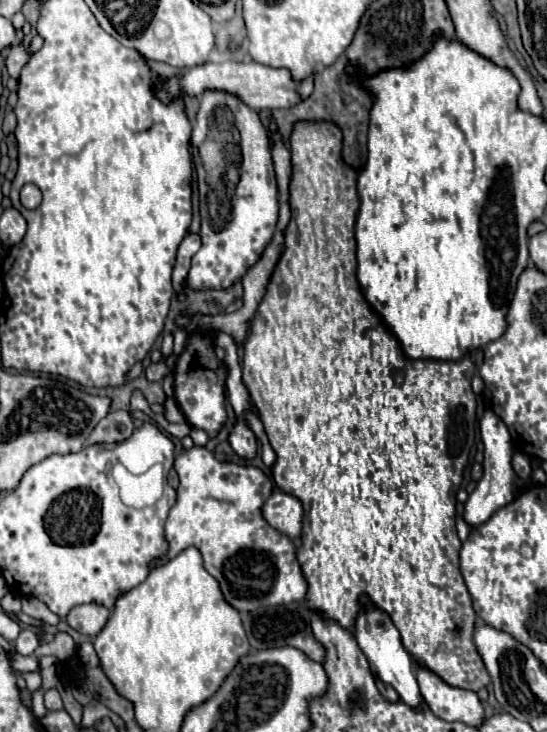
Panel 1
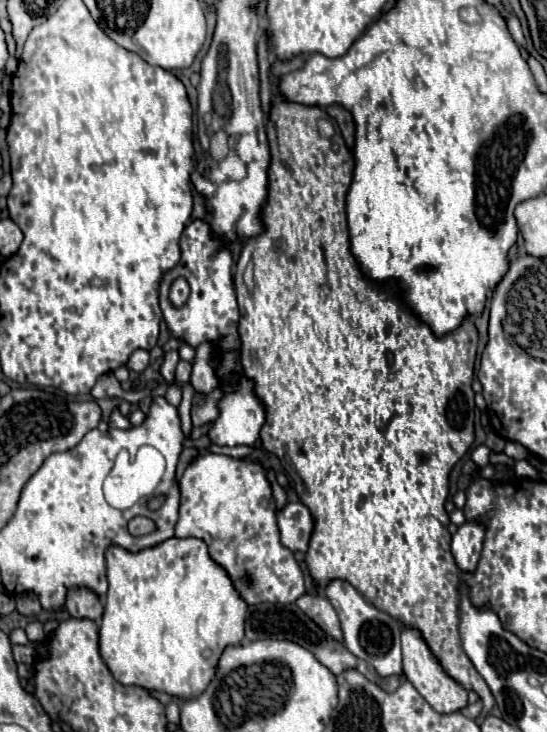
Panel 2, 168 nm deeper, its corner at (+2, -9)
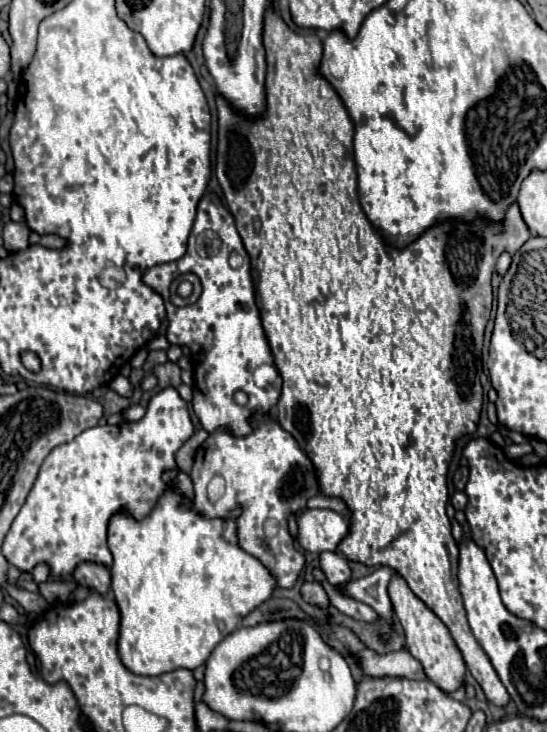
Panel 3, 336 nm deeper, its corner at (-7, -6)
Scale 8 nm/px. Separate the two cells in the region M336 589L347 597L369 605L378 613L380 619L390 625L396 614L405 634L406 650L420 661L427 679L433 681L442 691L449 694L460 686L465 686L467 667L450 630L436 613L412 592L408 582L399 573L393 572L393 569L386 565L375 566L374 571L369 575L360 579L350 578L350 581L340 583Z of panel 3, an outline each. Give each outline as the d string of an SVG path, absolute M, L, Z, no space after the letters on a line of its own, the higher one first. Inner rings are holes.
M375 566L369 575L360 579L350 578L350 581L340 583L336 589L347 597L369 605L380 619L392 625L395 612L387 591L392 574L393 569L389 566Z
M393 572L387 591L405 634L405 648L420 661L427 679L447 694L456 691L462 685L465 686L467 667L445 623L412 592L408 582L399 573Z

